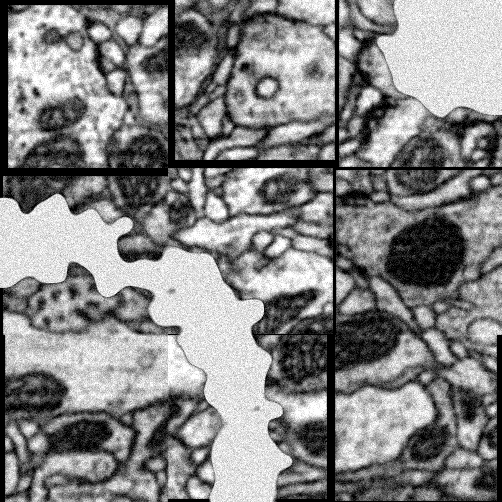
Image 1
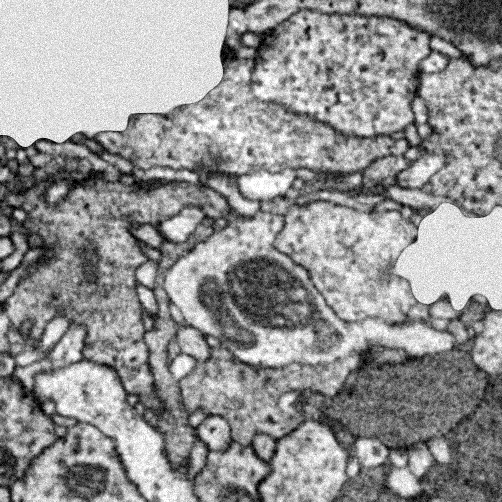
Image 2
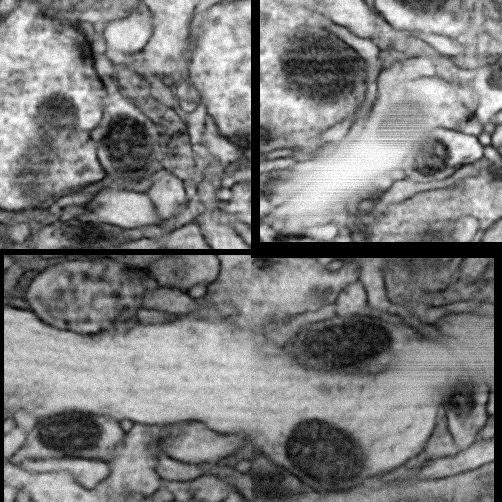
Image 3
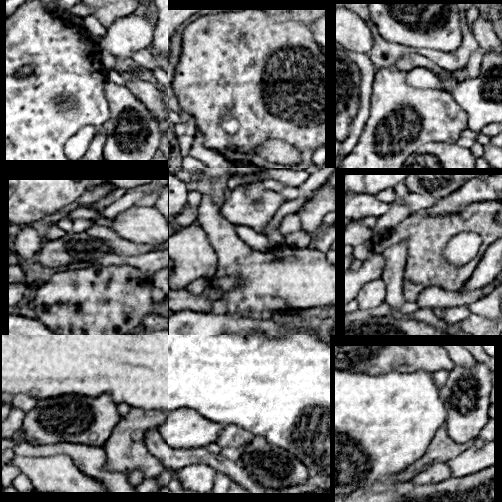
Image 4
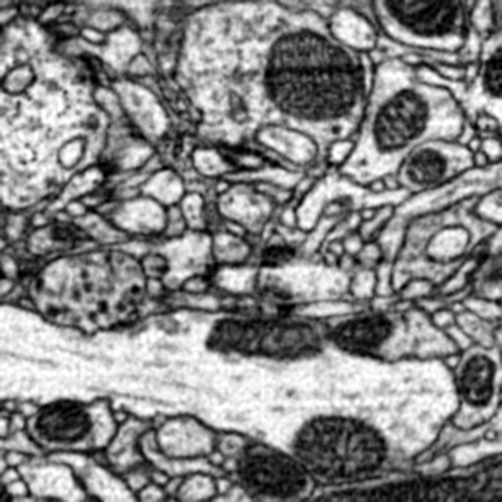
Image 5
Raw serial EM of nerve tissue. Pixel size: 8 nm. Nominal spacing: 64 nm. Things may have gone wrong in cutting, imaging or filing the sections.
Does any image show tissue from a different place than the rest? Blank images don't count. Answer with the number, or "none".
2

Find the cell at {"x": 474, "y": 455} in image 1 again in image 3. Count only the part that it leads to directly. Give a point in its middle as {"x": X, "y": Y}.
{"x": 443, "y": 468}

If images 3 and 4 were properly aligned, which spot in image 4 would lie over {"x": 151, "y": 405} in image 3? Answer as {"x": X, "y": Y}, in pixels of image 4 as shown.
{"x": 149, "y": 390}

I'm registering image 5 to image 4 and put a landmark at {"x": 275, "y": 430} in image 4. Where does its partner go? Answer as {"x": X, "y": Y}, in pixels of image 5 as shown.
{"x": 280, "y": 439}

